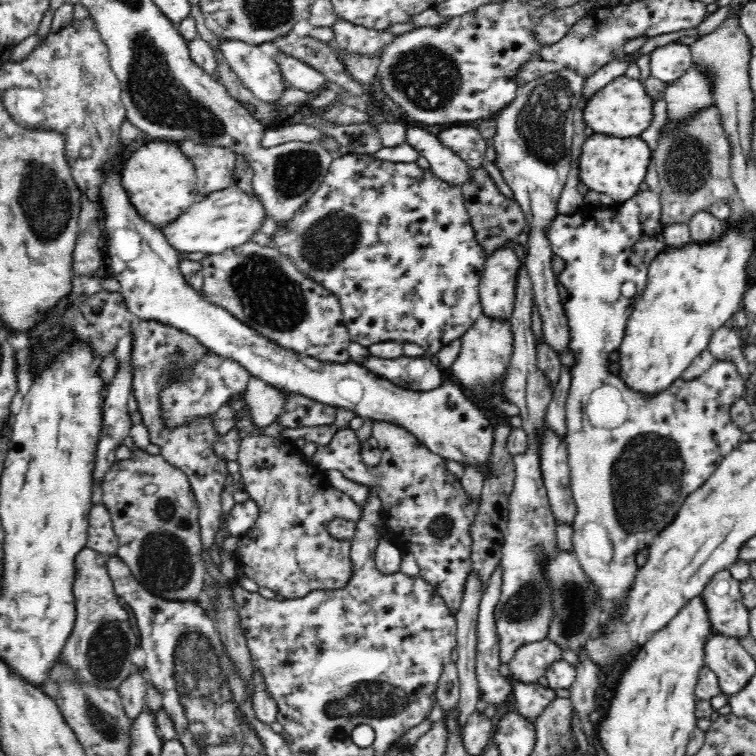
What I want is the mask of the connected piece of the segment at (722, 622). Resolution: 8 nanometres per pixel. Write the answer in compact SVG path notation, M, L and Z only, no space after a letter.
M727 571L716 574L701 593L716 634L746 638L750 634L750 613L742 600L739 581Z

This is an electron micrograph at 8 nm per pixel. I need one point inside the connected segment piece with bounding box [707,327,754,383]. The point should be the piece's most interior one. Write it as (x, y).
(725, 344)

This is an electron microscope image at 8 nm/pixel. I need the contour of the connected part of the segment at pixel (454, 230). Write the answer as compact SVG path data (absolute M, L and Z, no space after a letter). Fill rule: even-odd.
M350 153L346 156L334 156L326 180L320 184L320 188L316 190L312 198L307 199L303 205L300 205L300 208L296 209L292 220L276 228L276 232L270 236L270 246L290 260L301 274L320 284L337 300L343 312L343 321L348 329L350 340L365 347L388 341L418 344L422 346L427 356L433 358L451 340L460 339L468 328L483 315L479 286L489 256L484 247L480 245L480 241L476 241L474 230L463 201L461 188L438 178L430 167L424 170L416 162L374 160L369 155Z

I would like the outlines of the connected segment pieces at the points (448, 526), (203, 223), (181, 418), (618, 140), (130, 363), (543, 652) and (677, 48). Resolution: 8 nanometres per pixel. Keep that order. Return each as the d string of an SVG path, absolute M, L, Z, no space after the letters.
M376 421L372 424L372 436L378 440L382 450L378 468L364 466L360 443L355 431L350 428L338 430L330 444L318 446L313 464L321 472L337 470L359 485L368 488L378 486L387 538L399 549L414 556L420 576L436 589L450 609L457 611L462 602L466 575L473 570L469 528L478 503L470 503L461 480L448 471L446 462L408 430L385 421Z
M237 185L212 192L210 196L191 204L183 213L160 228L166 240L180 253L220 254L250 241L267 217L257 197L254 194L246 194Z
M206 349L191 365L181 369L168 369L167 379L157 392L159 416L166 429L178 429L196 423L199 419L213 419L214 414L228 402L234 393L246 390L249 372L235 360Z
M592 133L582 144L578 158L578 178L589 190L609 196L617 205L638 194L640 184L645 181L650 158L652 151L641 137L624 138Z
M132 332L128 356L124 360L120 360L120 362L117 361L117 367L105 390L103 438L100 440L99 450L97 451L97 467L94 470L95 483L100 483L105 472L118 461L117 451L122 446L123 440L129 437L133 425L130 418L130 410L128 410L128 396L131 394L132 380L134 378L134 355L132 355L132 352L134 352L134 340L136 340L136 337L134 337Z
M547 638L521 644L507 662L509 682L512 685L538 683L546 669L558 659L562 659L559 646Z
M672 41L656 47L648 54L650 57L650 76L670 84L686 74L692 62L690 45Z

